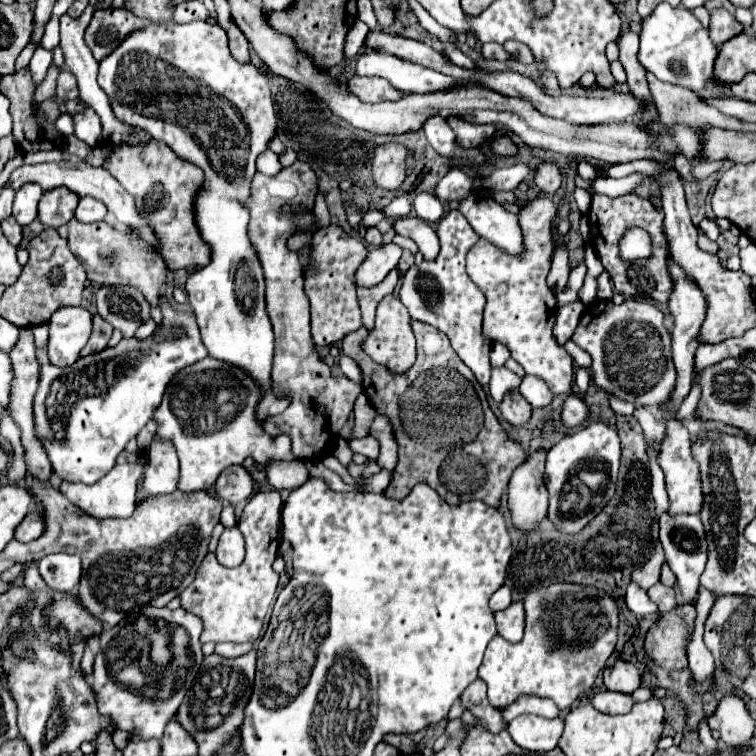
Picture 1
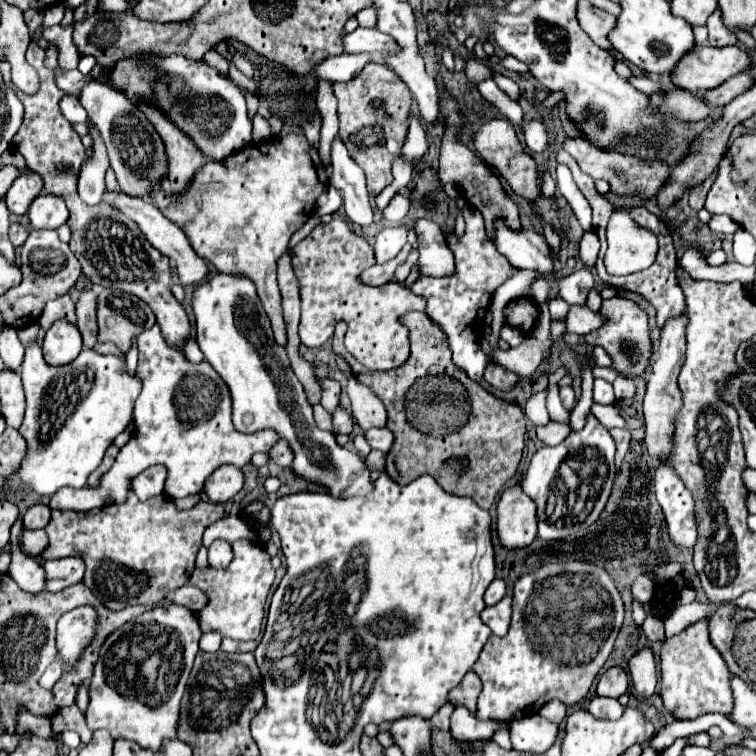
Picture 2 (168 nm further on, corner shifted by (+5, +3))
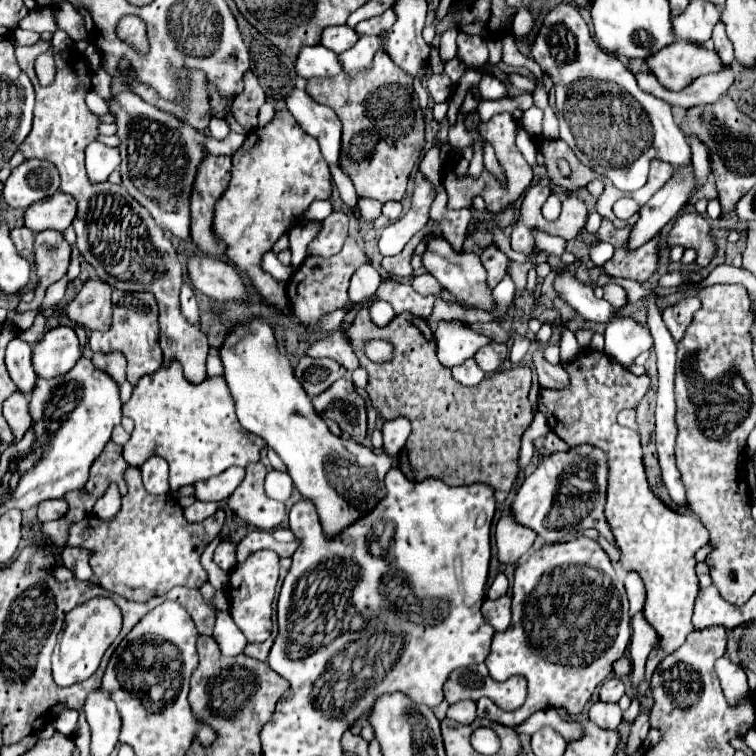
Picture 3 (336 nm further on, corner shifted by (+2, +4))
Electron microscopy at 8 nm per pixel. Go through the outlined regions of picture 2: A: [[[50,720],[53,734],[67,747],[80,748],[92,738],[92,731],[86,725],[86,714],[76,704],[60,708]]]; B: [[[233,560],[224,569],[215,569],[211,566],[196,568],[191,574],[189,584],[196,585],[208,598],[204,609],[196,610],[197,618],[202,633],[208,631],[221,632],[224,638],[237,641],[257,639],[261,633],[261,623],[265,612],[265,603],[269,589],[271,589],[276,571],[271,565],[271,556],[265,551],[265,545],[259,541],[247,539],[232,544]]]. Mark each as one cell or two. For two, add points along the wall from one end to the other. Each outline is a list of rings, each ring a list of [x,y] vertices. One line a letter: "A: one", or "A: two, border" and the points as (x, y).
A: two, border (57, 735), (68, 730), (75, 731), (81, 744)
B: one

